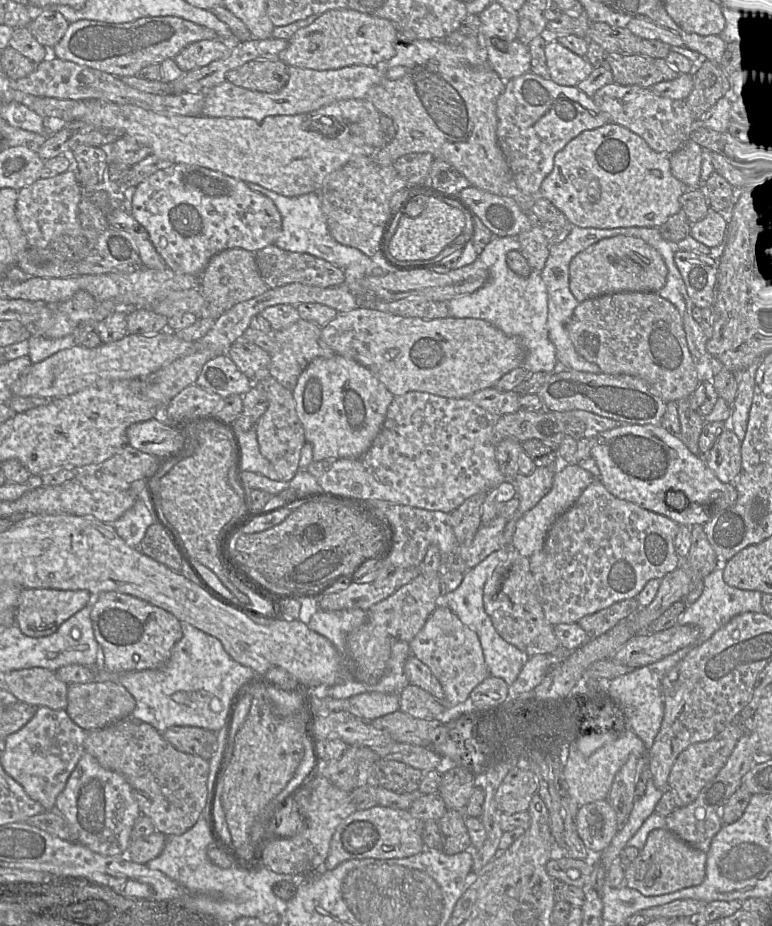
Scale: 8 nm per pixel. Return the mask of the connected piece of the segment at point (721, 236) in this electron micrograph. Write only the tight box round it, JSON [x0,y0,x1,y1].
[690,209,728,248]

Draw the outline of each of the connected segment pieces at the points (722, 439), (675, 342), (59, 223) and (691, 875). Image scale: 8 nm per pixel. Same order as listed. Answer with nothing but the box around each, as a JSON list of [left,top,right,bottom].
[[702,428,742,484],[568,292,699,403],[16,170,82,248],[624,829,706,896]]

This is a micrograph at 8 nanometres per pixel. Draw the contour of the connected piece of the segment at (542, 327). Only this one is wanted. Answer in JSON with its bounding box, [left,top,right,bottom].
[448,236,560,374]

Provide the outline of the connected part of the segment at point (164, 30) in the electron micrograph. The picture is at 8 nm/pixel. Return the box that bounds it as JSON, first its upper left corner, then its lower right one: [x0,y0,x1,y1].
[53,16,216,77]

